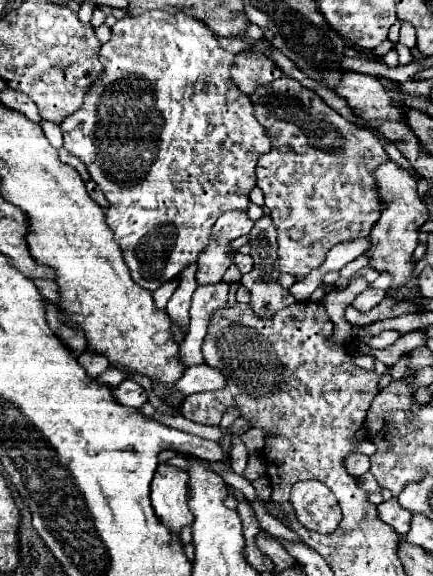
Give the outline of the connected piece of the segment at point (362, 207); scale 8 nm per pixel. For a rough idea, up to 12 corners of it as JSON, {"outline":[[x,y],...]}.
{"outline":[[283,76],[253,106],[279,268],[305,276],[379,216],[389,156]]}

